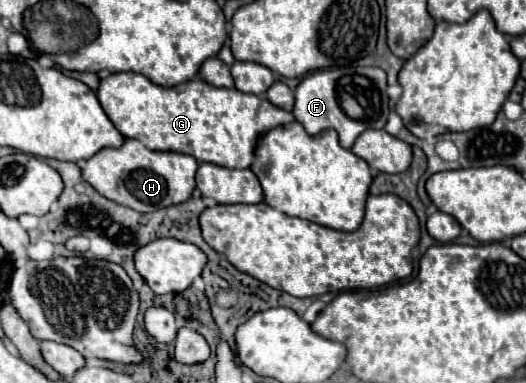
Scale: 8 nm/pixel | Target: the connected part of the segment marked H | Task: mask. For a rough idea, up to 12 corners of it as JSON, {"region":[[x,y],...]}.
{"region":[[127,138],[83,166],[105,198],[155,212],[191,198],[199,162]]}

